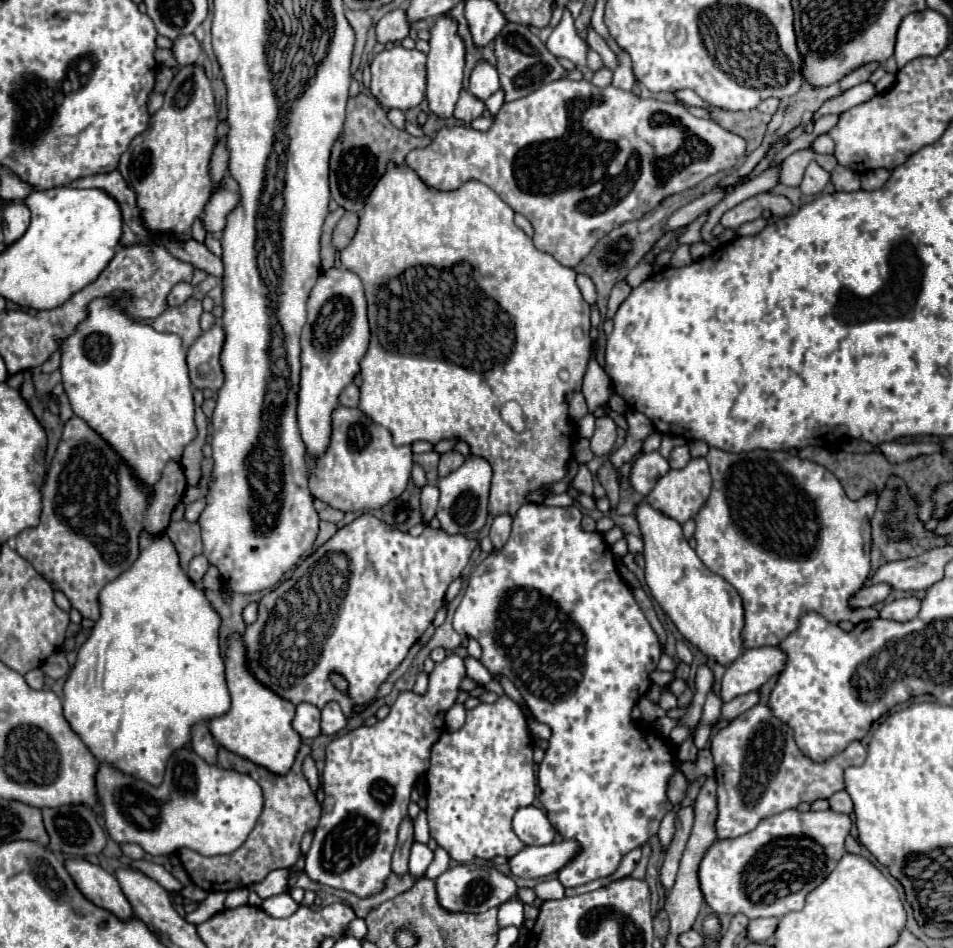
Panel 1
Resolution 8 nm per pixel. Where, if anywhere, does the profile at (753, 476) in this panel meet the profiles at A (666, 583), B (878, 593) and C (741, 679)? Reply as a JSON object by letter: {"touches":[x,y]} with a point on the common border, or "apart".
{"A":{"touches":[731,586]},"B":{"touches":[857,607]},"C":{"touches":[760,646]}}

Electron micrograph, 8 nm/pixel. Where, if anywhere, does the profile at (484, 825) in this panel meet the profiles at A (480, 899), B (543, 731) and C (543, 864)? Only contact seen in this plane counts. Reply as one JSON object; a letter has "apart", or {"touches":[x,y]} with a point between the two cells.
{"A":{"touches":[464,862]},"B":{"touches":[529,729]},"C":{"touches":[518,852]}}

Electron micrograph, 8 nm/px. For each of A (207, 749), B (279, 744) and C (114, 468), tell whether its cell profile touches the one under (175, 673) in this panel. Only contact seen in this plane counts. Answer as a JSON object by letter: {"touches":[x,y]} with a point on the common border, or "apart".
{"A":{"touches":[191,729]},"B":{"touches":[227,690]},"C":{"touches":[125,570]}}

